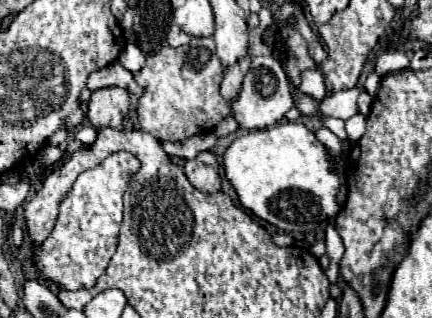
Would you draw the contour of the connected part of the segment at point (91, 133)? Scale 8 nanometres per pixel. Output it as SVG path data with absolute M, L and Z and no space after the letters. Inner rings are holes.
M82 123L78 129L76 129L76 133L72 135L72 139L76 139L76 141L80 141L82 145L92 145L94 141L96 141L96 129L90 125L90 123Z

